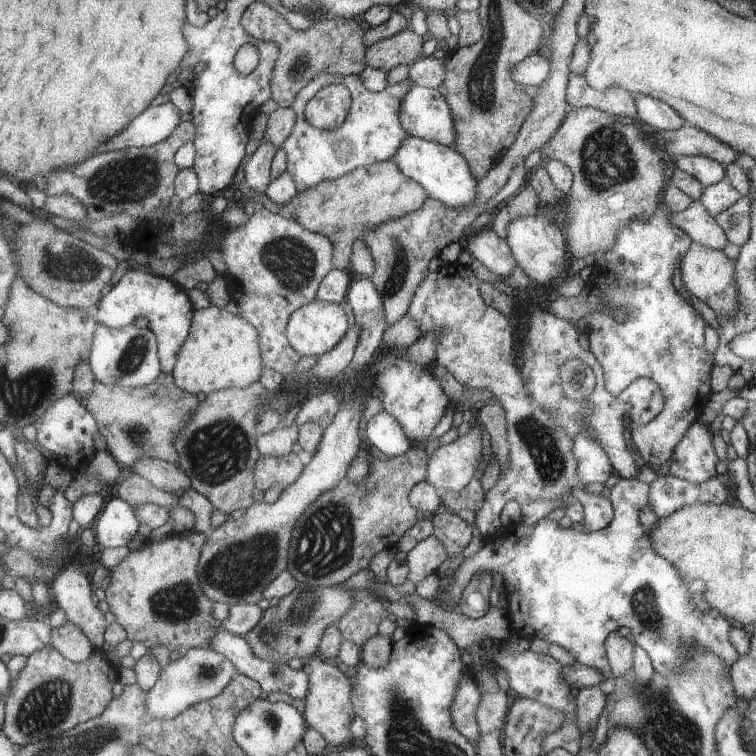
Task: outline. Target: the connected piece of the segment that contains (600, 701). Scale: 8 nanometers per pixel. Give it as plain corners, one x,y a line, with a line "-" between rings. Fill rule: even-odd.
599,686
579,688
576,691
577,698
577,725
581,733
586,734
592,726
597,724
604,706
606,706
607,694

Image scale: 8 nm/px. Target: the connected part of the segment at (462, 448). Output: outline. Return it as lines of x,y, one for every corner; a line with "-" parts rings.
474,423
466,435
439,446
429,458
425,480
441,493
464,489
472,480
484,454
482,431
483,428

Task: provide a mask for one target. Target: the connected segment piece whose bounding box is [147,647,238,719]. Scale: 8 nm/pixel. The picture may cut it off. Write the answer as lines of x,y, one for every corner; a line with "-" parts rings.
194,647
176,662
171,662
162,669
158,682
147,691
149,713
159,719
173,719
189,706
218,696
237,673
234,664
212,648

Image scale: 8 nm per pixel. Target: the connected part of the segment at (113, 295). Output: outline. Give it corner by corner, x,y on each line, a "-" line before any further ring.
128,269
120,281
102,295
93,316
100,324
114,329
132,325
138,318
146,318
148,328
153,330
157,337
161,370
170,374
177,364
177,358
180,357
182,345
189,337
195,309
187,295
187,289
183,289
172,278

